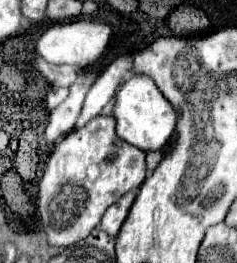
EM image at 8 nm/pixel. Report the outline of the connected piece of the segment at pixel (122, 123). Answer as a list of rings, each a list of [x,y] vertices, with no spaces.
[[[131,74],[115,94],[113,118],[117,120],[117,136],[141,150],[161,150],[173,134],[177,114],[173,106],[157,90],[147,74]]]

